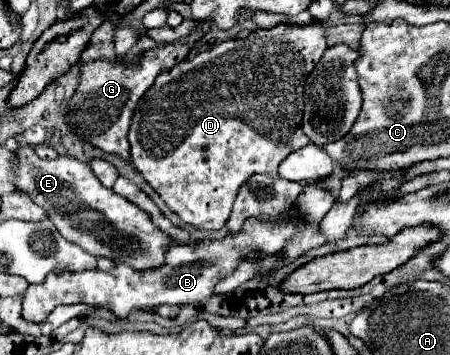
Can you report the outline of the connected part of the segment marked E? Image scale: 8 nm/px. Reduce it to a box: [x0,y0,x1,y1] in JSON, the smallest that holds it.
[18,151,176,271]

